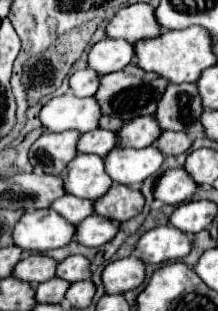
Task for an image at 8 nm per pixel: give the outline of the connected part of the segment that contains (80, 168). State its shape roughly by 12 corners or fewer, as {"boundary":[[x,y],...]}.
{"boundary":[[80,153],[66,167],[66,193],[92,201],[112,179],[98,155]]}

